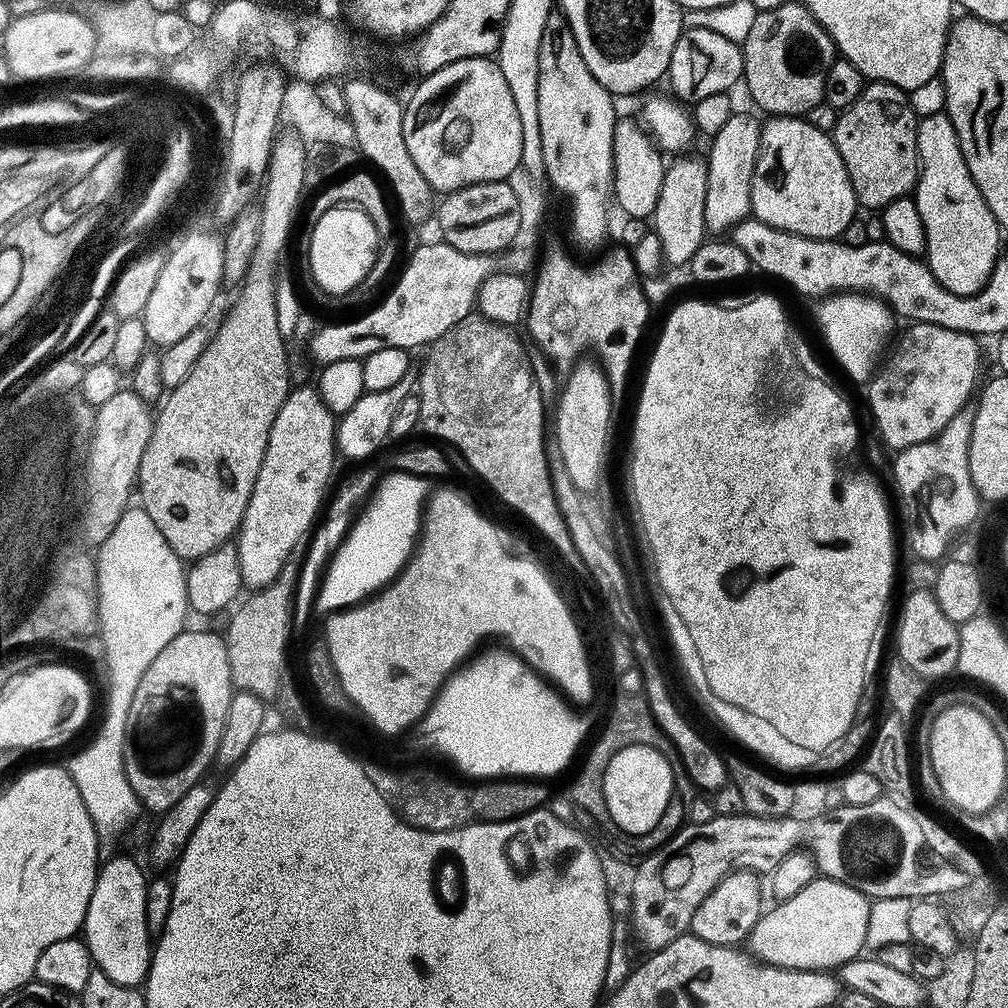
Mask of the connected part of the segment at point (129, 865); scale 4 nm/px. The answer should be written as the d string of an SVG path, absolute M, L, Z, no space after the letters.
M116 856L97 871L82 938L90 950L93 965L118 985L136 988L148 977L152 953L152 933L146 922L148 881L147 874L128 856Z

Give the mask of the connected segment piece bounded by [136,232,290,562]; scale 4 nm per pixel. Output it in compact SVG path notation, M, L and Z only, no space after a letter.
M264 232L264 240L257 240L248 278L239 289L240 297L236 305L229 310L220 329L215 329L205 352L194 362L186 378L167 393L147 435L146 454L142 454L136 475L138 500L140 496L139 503L146 514L154 518L154 526L162 530L162 538L170 542L174 554L178 554L185 562L201 560L206 554L229 543L239 533L258 470L262 470L270 426L274 426L274 418L278 410L282 410L282 402L286 402L290 391L289 345L279 333L277 281L272 280L272 264L279 262L289 240L290 236L268 236L268 232Z

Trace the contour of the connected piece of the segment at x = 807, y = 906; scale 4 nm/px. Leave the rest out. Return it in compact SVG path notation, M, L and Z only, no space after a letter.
M813 878L794 898L779 901L763 913L746 939L746 948L755 959L763 964L780 968L797 968L799 971L836 970L865 951L867 920L870 907L869 897L842 881Z

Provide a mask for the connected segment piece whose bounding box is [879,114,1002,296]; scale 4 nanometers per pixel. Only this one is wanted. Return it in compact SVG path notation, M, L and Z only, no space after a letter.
M944 114L923 117L917 123L920 174L916 178L914 197L898 198L879 213L884 239L906 254L923 257L928 248L928 269L946 290L959 296L973 296L983 290L997 260L1002 255L999 223L979 192L955 134Z

